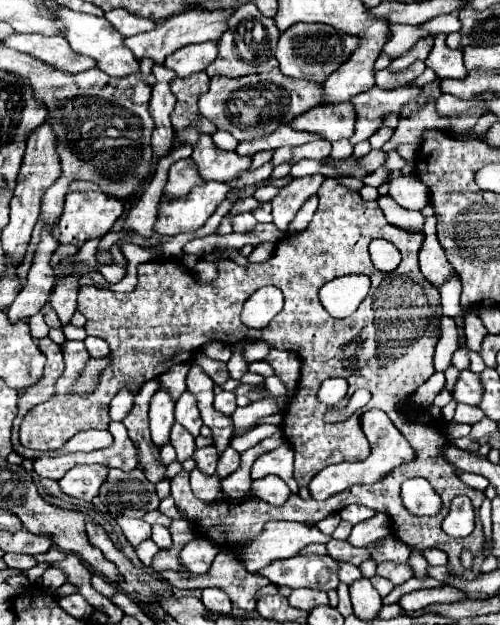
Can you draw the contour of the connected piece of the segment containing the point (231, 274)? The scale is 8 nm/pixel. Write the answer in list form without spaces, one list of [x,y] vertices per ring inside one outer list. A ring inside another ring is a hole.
[[[324,179],[324,183],[318,189],[320,205],[314,213],[310,225],[300,233],[288,233],[280,239],[276,245],[274,255],[264,263],[248,263],[248,265],[236,265],[232,259],[220,259],[216,261],[218,277],[212,283],[202,283],[196,279],[196,275],[184,267],[180,261],[150,261],[142,263],[138,267],[138,287],[132,293],[114,293],[108,289],[96,289],[96,287],[80,287],[78,291],[78,311],[86,317],[86,333],[94,337],[102,337],[106,343],[110,343],[110,355],[112,363],[106,367],[106,371],[100,375],[100,383],[94,393],[88,397],[82,395],[70,395],[68,389],[76,383],[78,375],[72,375],[72,371],[84,369],[90,355],[82,341],[64,341],[62,343],[62,355],[66,369],[56,381],[56,395],[38,407],[34,407],[22,421],[20,427],[20,443],[30,449],[60,449],[70,437],[74,437],[80,431],[88,429],[108,429],[110,417],[108,417],[108,405],[112,401],[112,395],[120,391],[120,387],[132,387],[132,393],[140,391],[140,387],[148,379],[156,379],[164,373],[166,365],[186,363],[182,357],[192,355],[194,351],[202,349],[210,341],[220,341],[226,345],[234,345],[246,339],[262,339],[274,349],[286,349],[300,357],[302,361],[302,375],[300,383],[296,387],[294,399],[288,401],[286,411],[282,413],[282,431],[294,449],[294,479],[304,485],[310,483],[310,479],[320,473],[324,467],[344,461],[364,461],[370,455],[370,445],[366,435],[362,435],[360,427],[360,413],[356,411],[348,421],[326,425],[324,413],[326,405],[318,401],[318,389],[324,379],[328,377],[342,377],[348,381],[348,395],[350,397],[358,387],[366,387],[372,393],[370,403],[366,409],[382,409],[392,423],[398,427],[398,431],[408,439],[408,443],[416,451],[416,459],[412,463],[400,465],[392,469],[384,479],[372,485],[362,487],[348,487],[346,491],[324,499],[324,503],[314,499],[300,499],[298,495],[290,495],[290,499],[280,505],[272,507],[260,499],[246,499],[242,503],[224,499],[214,503],[202,503],[194,497],[188,473],[180,471],[172,479],[172,497],[180,509],[180,513],[186,519],[192,519],[196,523],[196,529],[200,535],[214,539],[222,547],[236,547],[246,543],[250,537],[258,535],[266,521],[270,519],[286,519],[286,521],[298,521],[306,525],[316,525],[318,521],[326,519],[332,513],[342,511],[344,507],[356,503],[364,505],[368,509],[376,509],[380,513],[386,513],[392,521],[394,535],[400,537],[402,543],[406,543],[412,549],[426,549],[436,547],[442,549],[448,559],[450,567],[456,575],[462,579],[474,579],[478,577],[478,557],[480,557],[480,543],[482,541],[482,525],[480,519],[476,519],[476,529],[470,537],[464,539],[452,539],[448,537],[440,523],[448,513],[448,505],[456,495],[468,495],[474,501],[474,509],[480,509],[480,503],[484,501],[482,491],[468,493],[468,485],[460,481],[456,475],[454,465],[444,461],[442,449],[448,445],[448,437],[440,435],[436,429],[434,417],[426,413],[426,409],[414,409],[412,403],[406,403],[410,395],[426,383],[434,373],[434,347],[440,337],[440,317],[428,315],[416,331],[412,331],[412,323],[402,323],[402,347],[400,355],[392,355],[392,359],[386,359],[386,347],[390,347],[390,333],[380,335],[380,315],[384,311],[408,311],[408,307],[416,307],[416,303],[424,303],[424,307],[432,307],[428,311],[438,311],[440,307],[440,293],[436,287],[430,287],[430,283],[424,279],[424,275],[418,269],[418,251],[424,241],[422,233],[406,233],[402,229],[392,227],[384,213],[380,211],[376,201],[364,201],[358,191],[350,191],[338,183],[338,179]],[[384,237],[390,243],[394,243],[402,253],[402,263],[396,271],[384,273],[384,287],[380,287],[380,271],[372,265],[368,255],[368,245],[372,239]],[[352,273],[364,273],[370,277],[372,287],[366,299],[360,303],[358,311],[346,319],[332,319],[332,315],[320,305],[318,291],[324,283],[332,281],[340,275],[352,275]],[[274,285],[284,293],[284,309],[268,323],[266,329],[254,331],[242,325],[240,313],[246,299],[258,291],[260,287]],[[410,477],[424,477],[432,485],[432,489],[440,495],[446,511],[440,511],[438,515],[430,517],[418,517],[412,515],[404,505],[400,497],[400,485]],[[464,549],[470,549],[474,553],[474,565],[472,569],[464,569],[460,563],[460,553]]]

